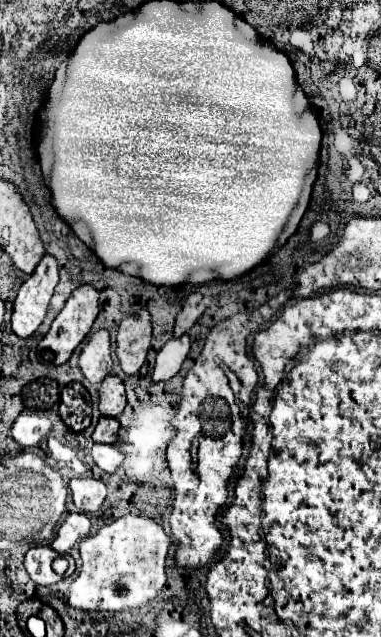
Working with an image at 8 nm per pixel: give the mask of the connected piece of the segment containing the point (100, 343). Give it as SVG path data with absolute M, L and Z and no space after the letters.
M105 329L95 331L81 351L79 369L89 383L99 385L111 373L111 365L113 365L113 359L111 359L109 331Z

